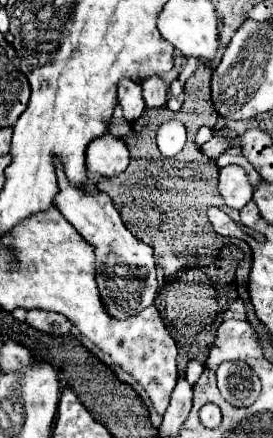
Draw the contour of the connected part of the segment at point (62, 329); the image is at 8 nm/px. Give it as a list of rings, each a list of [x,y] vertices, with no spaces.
[[[38,309],[28,311],[26,323],[38,331],[58,333],[58,335],[70,335],[70,329],[72,329],[72,323],[64,315],[50,313],[50,311],[38,311]]]

